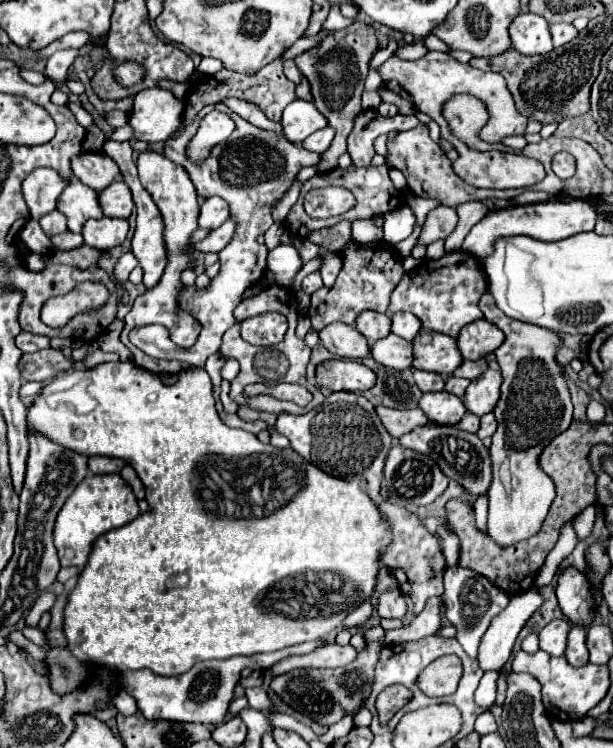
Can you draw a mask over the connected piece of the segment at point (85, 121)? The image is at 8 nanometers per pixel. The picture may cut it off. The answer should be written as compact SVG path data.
M69 103L69 109L73 111L73 115L75 115L75 119L79 121L79 125L83 125L83 127L89 127L89 125L93 125L93 119L91 119L91 115L81 107L81 105L77 105L77 103Z

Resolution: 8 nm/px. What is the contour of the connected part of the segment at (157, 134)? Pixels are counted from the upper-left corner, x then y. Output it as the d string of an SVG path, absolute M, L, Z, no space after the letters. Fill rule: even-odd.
M143 89L135 95L133 111L129 115L129 127L133 129L133 137L145 143L159 143L165 141L181 123L183 119L184 100L173 97L169 89Z

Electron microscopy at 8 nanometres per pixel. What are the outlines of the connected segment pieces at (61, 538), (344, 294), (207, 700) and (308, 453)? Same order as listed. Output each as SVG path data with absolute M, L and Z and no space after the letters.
M89 473L77 485L77 489L69 495L69 499L61 507L57 521L55 521L53 539L55 539L55 547L59 551L61 567L69 567L69 565L83 567L91 553L91 545L99 535L131 523L137 515L139 515L137 499L133 495L133 489L121 479L121 475Z
M351 241L339 255L343 259L343 271L339 273L335 285L331 289L319 289L317 293L311 295L309 319L315 331L321 331L323 327L335 321L353 325L357 315L365 309L385 313L389 307L391 291L397 287L397 283L405 275L401 259L395 253L391 253L391 249L387 247L383 247L381 251L377 249L377 245L365 247L365 245L357 245L355 241Z
M307 643L293 645L275 653L265 653L265 655L253 655L253 657L231 657L225 661L205 661L205 663L195 663L189 671L173 677L161 677L153 675L149 669L145 671L127 671L123 673L123 683L125 691L137 699L139 709L147 719L169 719L169 721L195 721L195 723L205 723L205 725L217 725L223 723L227 707L233 699L233 691L241 679L241 671L245 667L251 669L267 669L273 663L289 657L289 655L299 655L299 653L309 653L315 647L309 647Z
M331 393L321 407L315 407L313 411L309 411L307 415L279 415L277 423L275 423L275 431L285 435L291 441L291 447L309 463L313 463L315 467L319 467L321 471L343 479L343 475L361 475L361 479L365 479L365 489L369 493L369 497L373 499L375 505L379 505L383 499L379 495L381 483L383 483L383 465L387 459L387 453L391 449L391 435L385 431L381 419L375 413L375 407L357 393Z

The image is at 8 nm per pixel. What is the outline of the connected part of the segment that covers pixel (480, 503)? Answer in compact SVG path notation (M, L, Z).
M479 497L473 505L475 511L475 525L479 527L479 531L487 533L487 497Z

